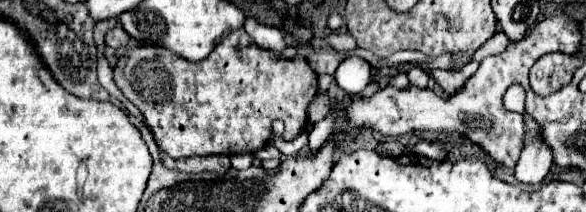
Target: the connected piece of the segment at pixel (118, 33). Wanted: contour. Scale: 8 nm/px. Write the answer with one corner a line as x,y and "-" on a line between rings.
120,24
106,34
106,46
112,46
112,48
120,48
122,46
124,48
124,46
128,46
128,42
130,42
130,36

